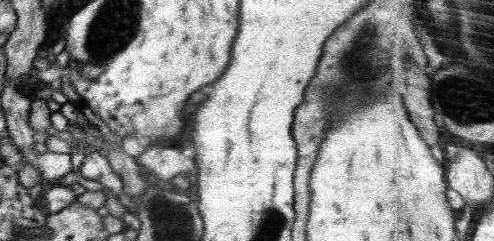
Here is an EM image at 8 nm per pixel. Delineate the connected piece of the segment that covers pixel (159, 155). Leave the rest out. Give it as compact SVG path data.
M145 145L144 153L135 161L140 168L147 169L161 181L170 182L178 175L195 174L196 160L172 147Z

